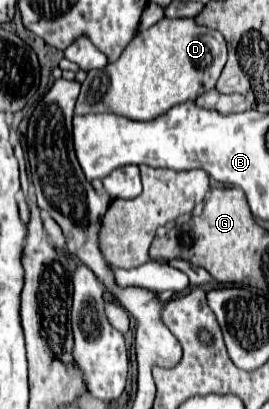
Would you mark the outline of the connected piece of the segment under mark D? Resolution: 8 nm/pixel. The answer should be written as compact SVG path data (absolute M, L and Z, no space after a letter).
M162 18L142 30L116 62L102 70L88 70L76 114L114 112L130 120L152 120L172 106L196 100L202 92L212 90L226 64L226 54L226 40L218 30L198 26L194 18Z

